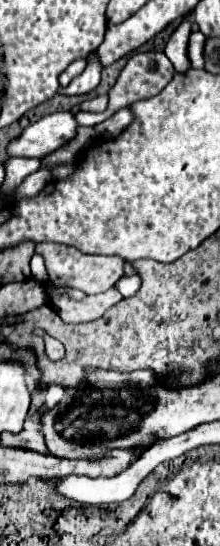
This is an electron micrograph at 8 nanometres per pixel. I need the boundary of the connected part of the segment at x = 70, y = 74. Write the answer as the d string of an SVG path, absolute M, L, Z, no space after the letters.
M75 60L73 64L69 64L69 66L67 66L67 70L59 76L61 86L65 88L65 86L67 86L75 76L79 76L83 70L85 70L85 60Z

